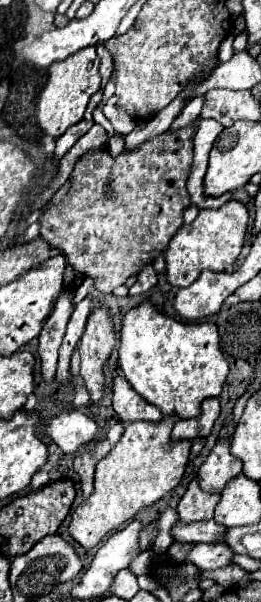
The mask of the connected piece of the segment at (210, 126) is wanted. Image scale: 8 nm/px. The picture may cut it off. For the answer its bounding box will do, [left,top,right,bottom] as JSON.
[193,119,223,169]

